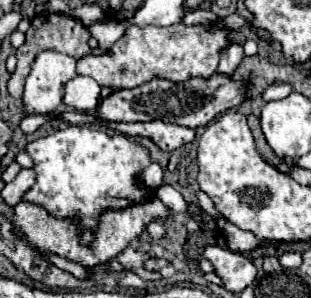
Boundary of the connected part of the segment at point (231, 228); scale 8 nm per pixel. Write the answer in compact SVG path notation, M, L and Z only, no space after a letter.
M218 220L218 226L222 228L222 232L226 234L226 242L228 242L228 248L234 250L234 252L248 252L260 244L268 246L268 244L276 244L276 242L260 242L252 232L244 232L240 230L238 226L234 226L232 222L228 220Z

